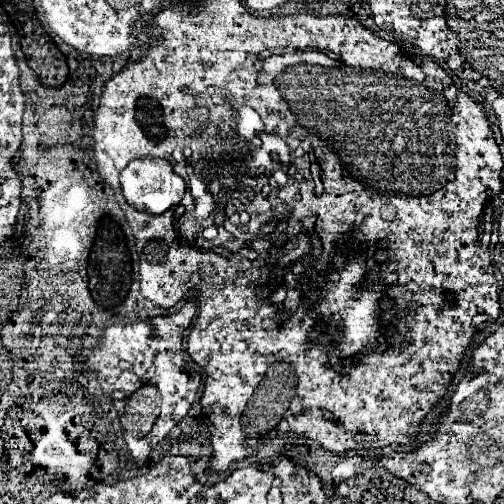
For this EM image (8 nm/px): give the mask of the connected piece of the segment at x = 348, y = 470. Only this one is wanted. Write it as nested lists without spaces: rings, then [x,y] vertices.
[[[361,456],[343,459],[332,470],[332,478],[335,487],[347,478],[357,476],[357,474],[362,474],[367,471],[372,464],[372,460],[367,460]]]

